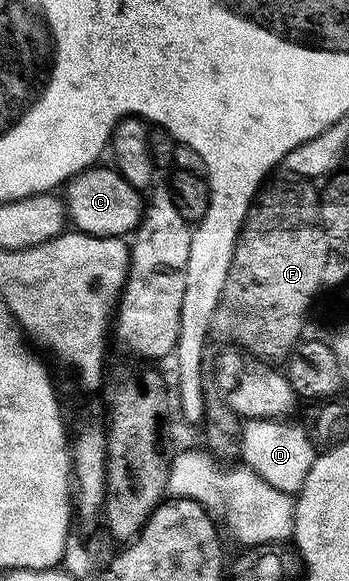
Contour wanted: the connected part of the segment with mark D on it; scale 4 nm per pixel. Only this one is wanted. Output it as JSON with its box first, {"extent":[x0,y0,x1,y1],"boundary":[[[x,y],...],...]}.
{"extent":[240,419,317,494],"boundary":[[[248,419],[241,428],[240,457],[242,463],[265,478],[275,489],[288,494],[298,493],[317,455],[317,449],[300,425],[280,419]]]}

